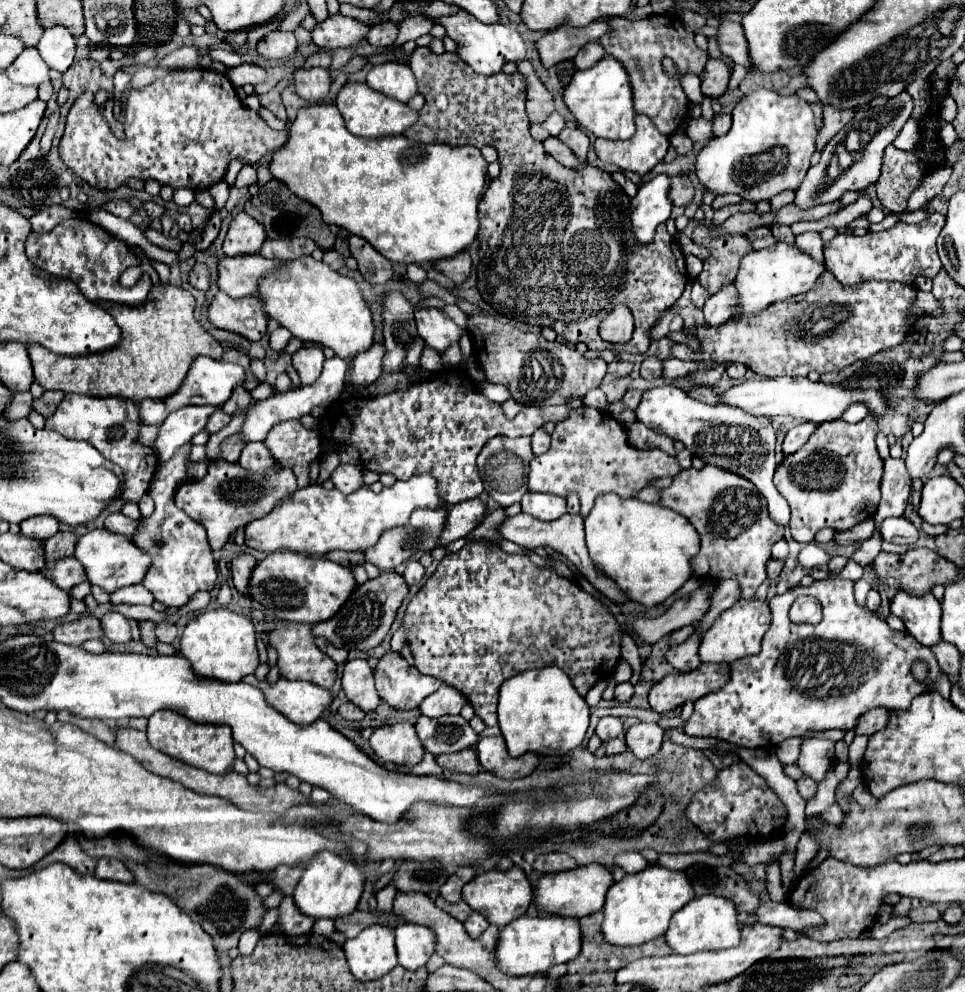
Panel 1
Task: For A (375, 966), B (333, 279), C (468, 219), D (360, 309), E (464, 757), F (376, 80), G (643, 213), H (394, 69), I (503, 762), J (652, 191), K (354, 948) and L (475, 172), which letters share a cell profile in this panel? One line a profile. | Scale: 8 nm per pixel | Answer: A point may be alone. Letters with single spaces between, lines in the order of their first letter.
A K
B D
C L
E
F H
G J
I

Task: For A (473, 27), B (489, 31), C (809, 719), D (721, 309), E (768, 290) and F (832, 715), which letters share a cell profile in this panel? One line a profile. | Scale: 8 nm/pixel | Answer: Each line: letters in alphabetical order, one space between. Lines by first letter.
A B
C F
D
E

